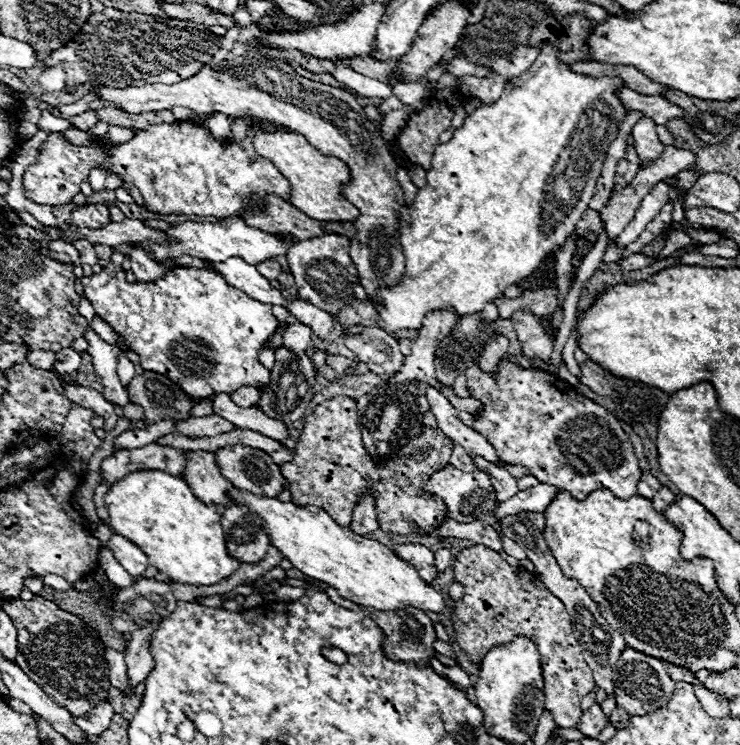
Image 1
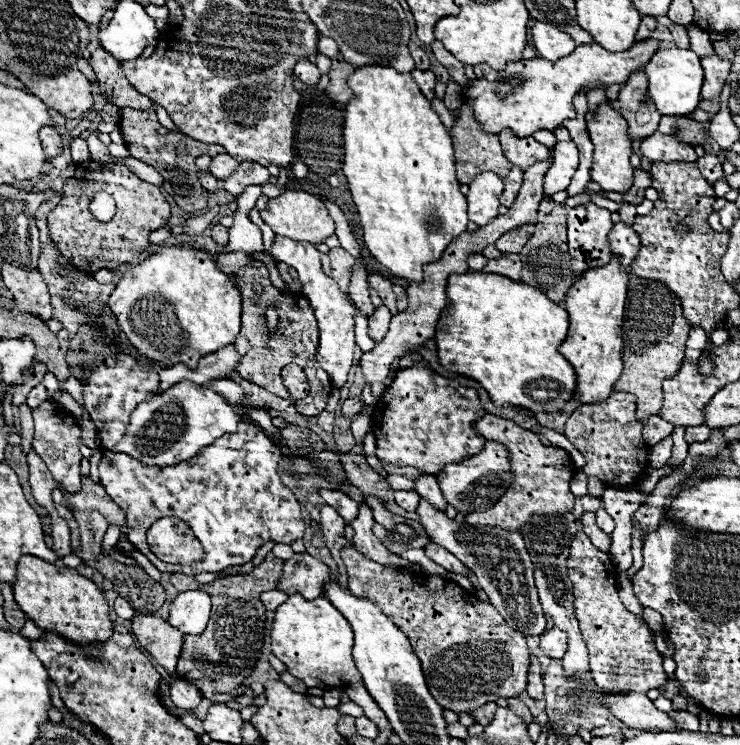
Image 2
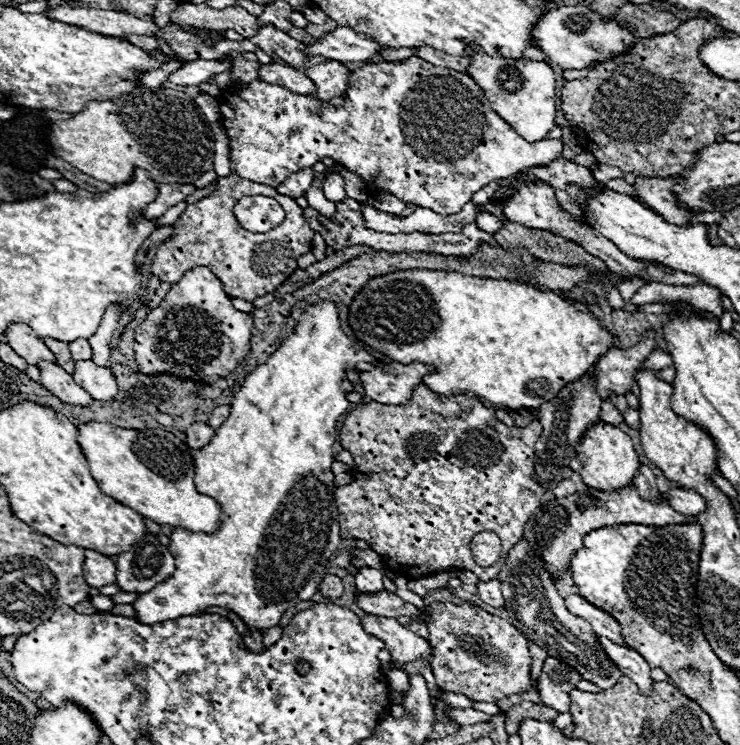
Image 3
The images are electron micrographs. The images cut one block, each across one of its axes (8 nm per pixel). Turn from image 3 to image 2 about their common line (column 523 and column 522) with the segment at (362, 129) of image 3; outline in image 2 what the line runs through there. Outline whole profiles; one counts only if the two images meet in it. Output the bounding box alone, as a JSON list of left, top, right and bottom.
[500,128,550,170]

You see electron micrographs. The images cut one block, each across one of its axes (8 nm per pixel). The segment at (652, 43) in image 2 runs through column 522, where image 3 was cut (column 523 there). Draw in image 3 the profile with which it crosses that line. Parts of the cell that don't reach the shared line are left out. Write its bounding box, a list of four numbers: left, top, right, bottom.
[468,50,556,142]

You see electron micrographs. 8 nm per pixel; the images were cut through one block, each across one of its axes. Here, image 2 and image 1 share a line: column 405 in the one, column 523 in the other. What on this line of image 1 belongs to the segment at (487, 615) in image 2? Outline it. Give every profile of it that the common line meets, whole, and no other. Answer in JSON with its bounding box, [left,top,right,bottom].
[454,544,594,728]

